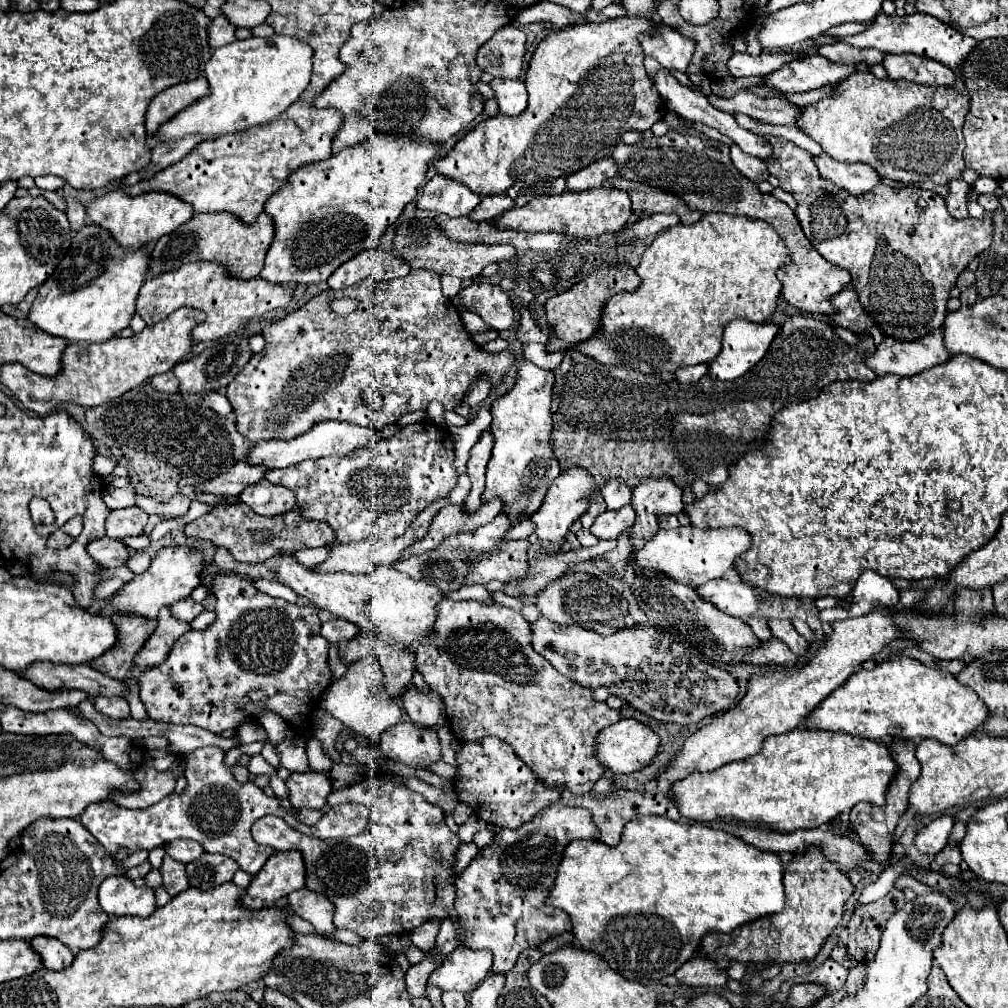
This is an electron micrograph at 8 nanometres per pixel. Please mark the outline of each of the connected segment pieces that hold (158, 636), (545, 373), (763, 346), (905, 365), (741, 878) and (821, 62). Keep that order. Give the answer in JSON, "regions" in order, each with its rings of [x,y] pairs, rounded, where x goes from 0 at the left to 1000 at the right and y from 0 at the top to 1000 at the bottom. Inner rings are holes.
{"regions":[[[[162,602],[158,606],[156,614],[158,614],[158,622],[150,630],[150,634],[146,634],[146,638],[142,640],[142,646],[138,646],[138,650],[134,652],[134,660],[138,660],[138,662],[154,662],[154,660],[162,658],[166,654],[172,638],[182,628],[189,626],[189,620],[174,614],[170,610],[168,602]]],[[[525,358],[515,360],[511,382],[489,398],[487,430],[491,434],[491,443],[483,459],[483,485],[479,489],[479,499],[495,493],[499,495],[501,507],[507,507],[507,511],[527,511],[537,503],[543,485],[555,473],[557,465],[545,439],[545,400],[548,398],[550,380],[546,367],[534,365]]],[[[729,316],[725,320],[721,320],[719,330],[717,330],[717,342],[715,342],[715,350],[705,358],[703,362],[703,372],[705,376],[713,376],[713,378],[727,378],[735,372],[739,372],[749,360],[753,360],[757,356],[757,352],[761,350],[765,338],[769,336],[769,332],[775,328],[773,322],[769,320],[747,320],[747,318],[737,318],[737,316]]],[[[936,326],[912,336],[912,340],[888,340],[888,336],[878,336],[868,350],[860,354],[860,362],[870,370],[888,370],[894,374],[910,372],[928,362],[939,360],[945,352],[936,340]]],[[[636,809],[636,811],[628,811],[616,826],[616,834],[614,838],[600,838],[598,834],[566,834],[561,840],[559,846],[559,854],[555,858],[555,868],[551,874],[551,880],[547,884],[547,890],[543,892],[543,898],[547,900],[555,900],[559,904],[563,904],[566,908],[566,916],[568,916],[568,928],[572,932],[572,936],[580,941],[580,943],[588,943],[594,945],[602,957],[616,965],[618,969],[626,971],[626,973],[636,973],[636,975],[644,975],[644,973],[654,973],[662,967],[668,967],[672,963],[672,959],[676,959],[680,953],[684,953],[695,936],[695,930],[703,924],[711,924],[711,926],[725,926],[729,920],[745,916],[749,912],[755,912],[759,908],[769,908],[773,904],[777,904],[777,894],[779,894],[779,886],[777,886],[777,856],[775,850],[767,844],[757,844],[751,842],[743,836],[739,836],[737,832],[717,824],[717,822],[707,822],[695,816],[670,816],[664,811],[650,811],[650,809]]],[[[809,53],[809,55],[801,55],[801,59],[787,61],[781,66],[767,70],[765,74],[761,74],[761,84],[771,86],[775,92],[807,90],[840,78],[848,68],[850,68],[848,64],[836,66]]]]}

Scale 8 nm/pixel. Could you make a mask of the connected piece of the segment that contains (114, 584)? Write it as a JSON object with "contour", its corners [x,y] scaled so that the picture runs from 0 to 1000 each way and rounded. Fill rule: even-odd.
{"contour":[[[111,573],[108,576],[98,576],[92,584],[94,592],[96,594],[110,594],[112,588],[116,588],[120,584],[120,580],[123,580],[123,576],[119,573]]]}

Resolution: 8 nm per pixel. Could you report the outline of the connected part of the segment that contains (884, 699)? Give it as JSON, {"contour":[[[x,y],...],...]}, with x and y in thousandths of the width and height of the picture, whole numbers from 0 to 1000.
{"contour":[[[882,652],[864,666],[854,664],[846,668],[832,684],[813,697],[803,709],[803,719],[807,723],[836,725],[866,735],[914,731],[930,733],[945,741],[973,721],[979,711],[981,703],[971,689],[963,682],[953,680],[941,666],[920,662],[904,652]]]}

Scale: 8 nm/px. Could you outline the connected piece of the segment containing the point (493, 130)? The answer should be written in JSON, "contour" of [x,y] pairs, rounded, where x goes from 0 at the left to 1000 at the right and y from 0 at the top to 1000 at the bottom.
{"contour":[[[612,17],[545,33],[535,43],[523,68],[523,108],[513,116],[495,112],[475,122],[457,140],[453,140],[439,158],[432,160],[434,172],[467,186],[473,193],[497,193],[513,180],[531,184],[535,178],[553,178],[576,170],[578,166],[604,156],[620,130],[646,128],[648,122],[662,114],[662,106],[658,106],[658,100],[650,86],[646,86],[638,66],[634,33],[642,31],[648,31],[648,27],[640,17]]]}

